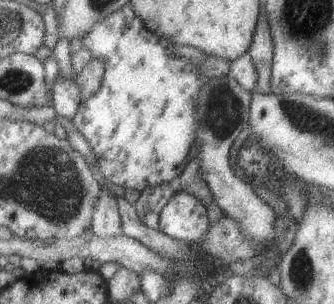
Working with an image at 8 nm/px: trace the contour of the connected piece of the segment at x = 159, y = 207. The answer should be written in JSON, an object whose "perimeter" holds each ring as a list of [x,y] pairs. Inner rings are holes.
{"perimeter":[[[171,183],[158,184],[157,187],[146,188],[145,191],[142,191],[135,205],[142,222],[158,230],[161,227],[162,211],[176,193],[177,188]]]}

